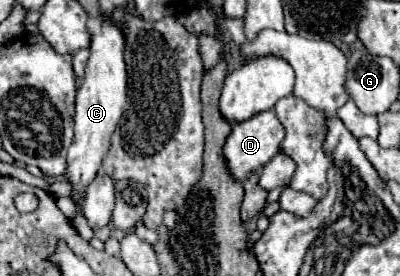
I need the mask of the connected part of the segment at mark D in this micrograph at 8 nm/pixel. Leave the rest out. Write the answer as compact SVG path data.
M272 110L260 112L254 118L232 126L232 132L226 138L224 148L222 148L222 154L224 154L226 166L230 170L230 176L234 180L242 182L252 172L260 172L264 168L264 164L268 164L274 158L274 154L278 154L278 150L280 150L278 146L280 146L282 138L284 138L284 126L280 124L280 120L276 120L276 114Z

